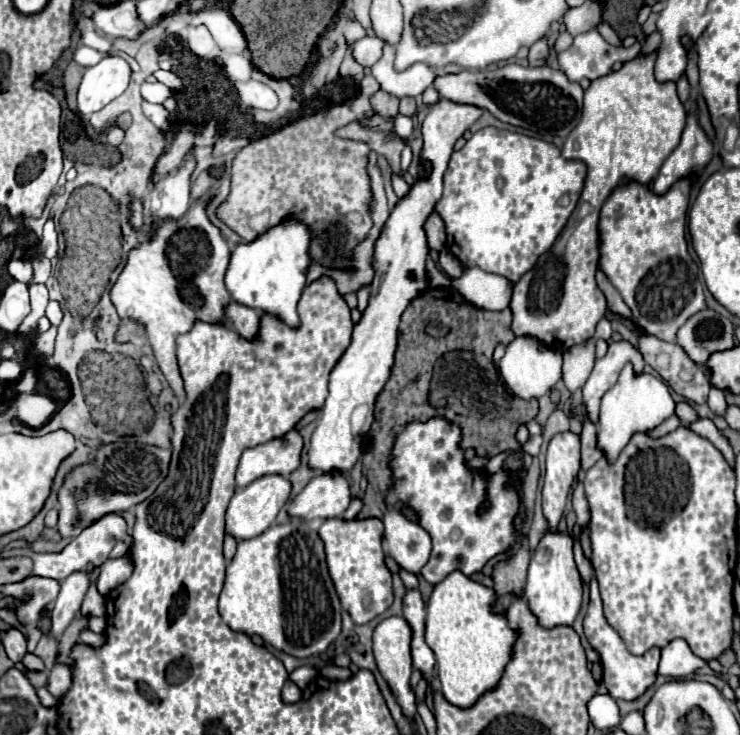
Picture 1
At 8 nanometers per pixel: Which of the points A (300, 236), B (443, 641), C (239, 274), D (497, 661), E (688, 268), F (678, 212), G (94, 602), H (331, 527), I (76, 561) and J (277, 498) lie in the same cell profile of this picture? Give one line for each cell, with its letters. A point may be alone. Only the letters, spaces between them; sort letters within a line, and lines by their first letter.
A C
B D
E F
G
H
I
J

